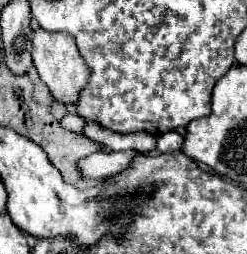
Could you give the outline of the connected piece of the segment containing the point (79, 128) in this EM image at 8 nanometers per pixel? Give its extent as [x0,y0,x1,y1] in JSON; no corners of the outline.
[61,113,87,135]

